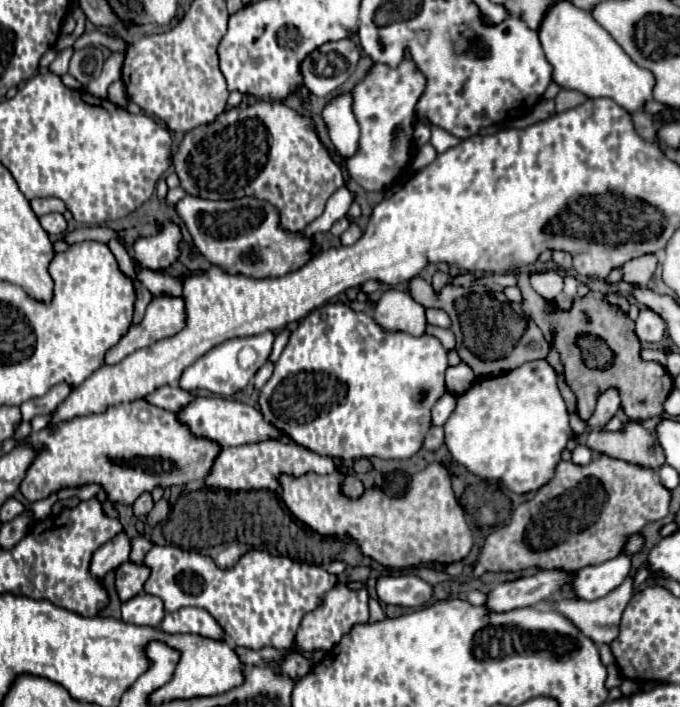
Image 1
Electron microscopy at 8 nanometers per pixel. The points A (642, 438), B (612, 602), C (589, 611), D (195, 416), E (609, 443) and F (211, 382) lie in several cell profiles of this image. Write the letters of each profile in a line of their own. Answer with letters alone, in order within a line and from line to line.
A E
B C
D
F

